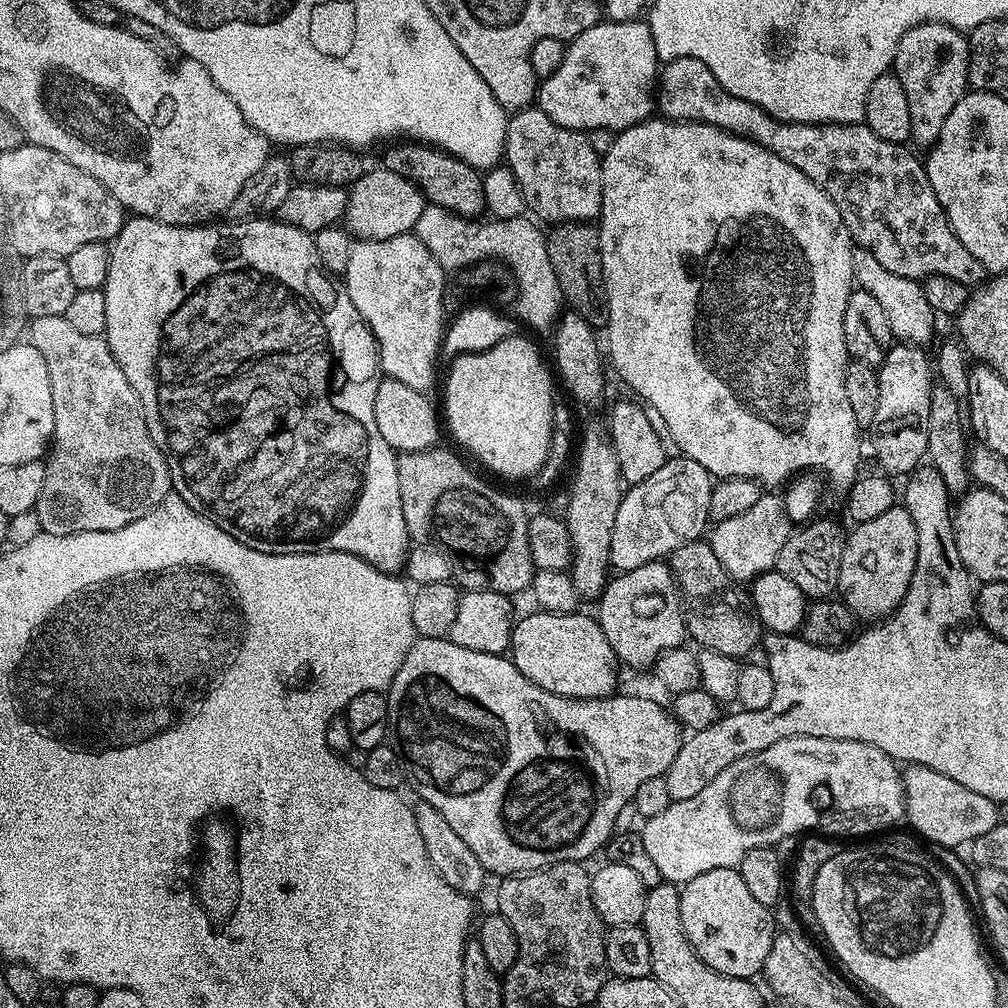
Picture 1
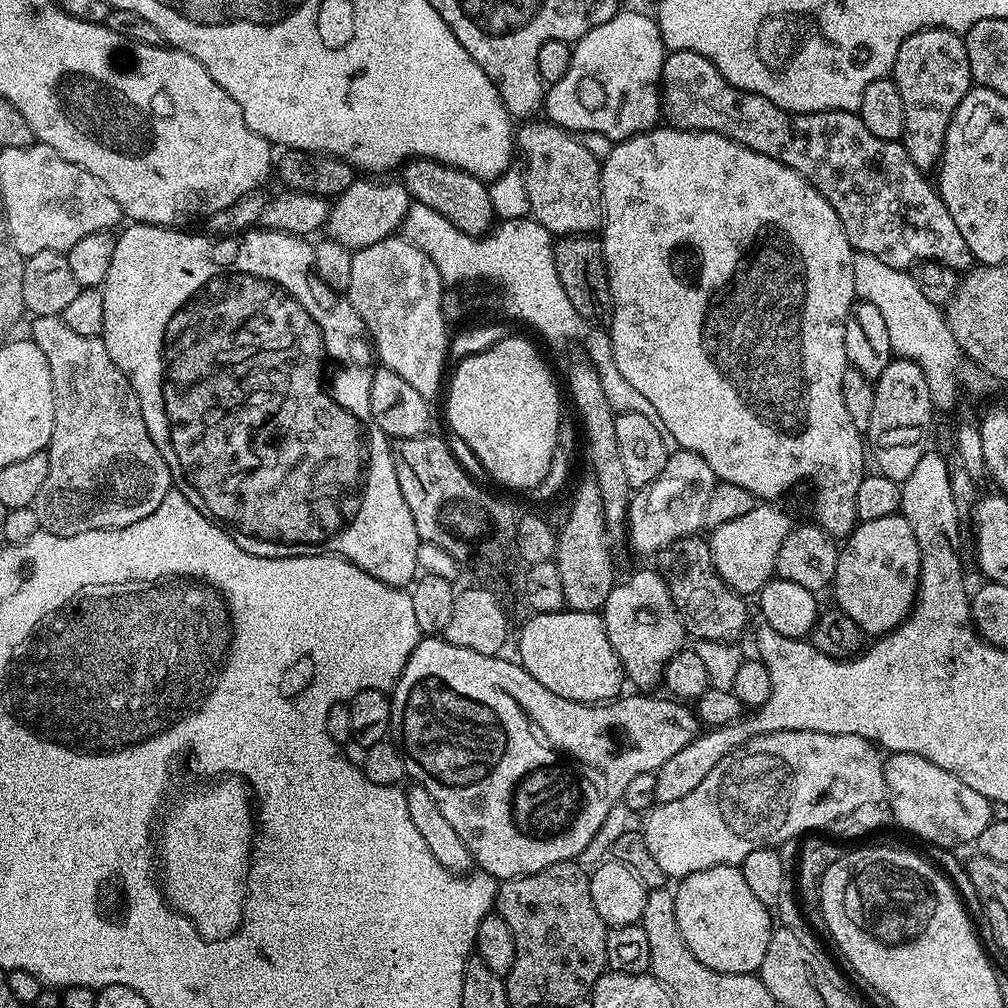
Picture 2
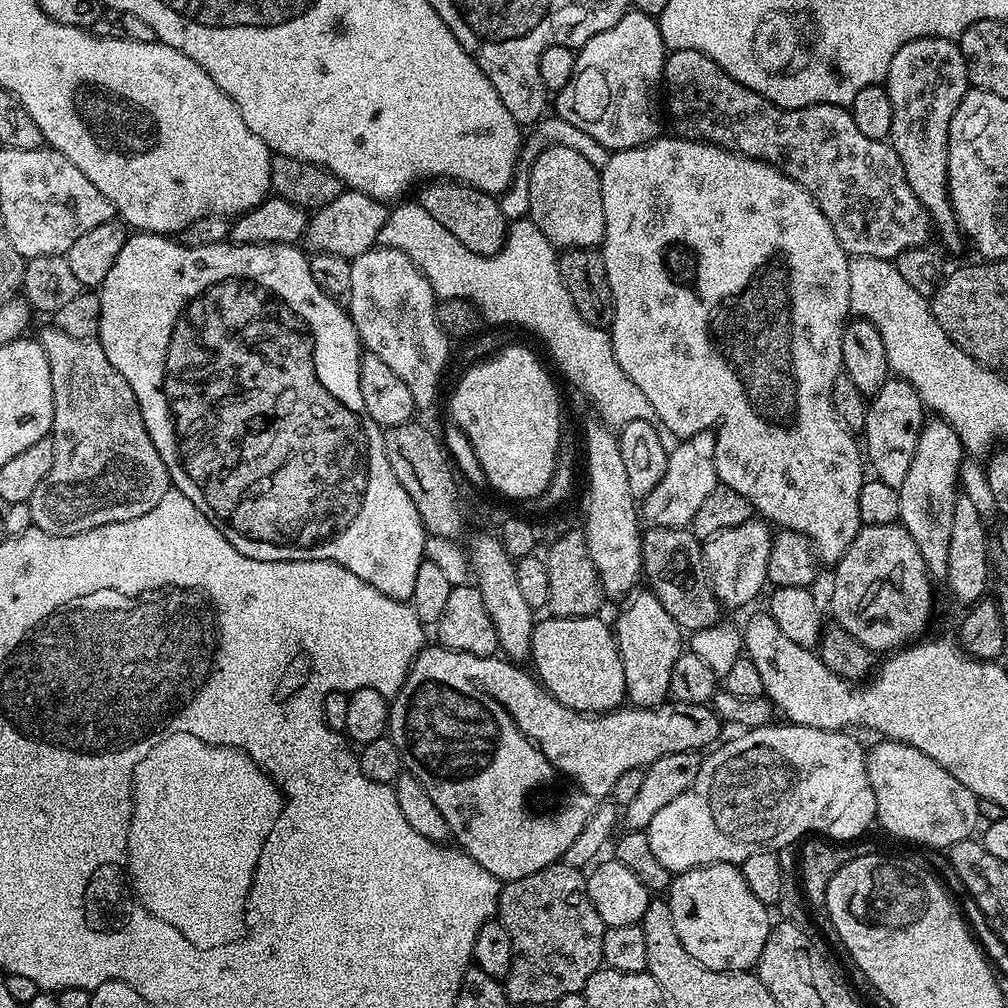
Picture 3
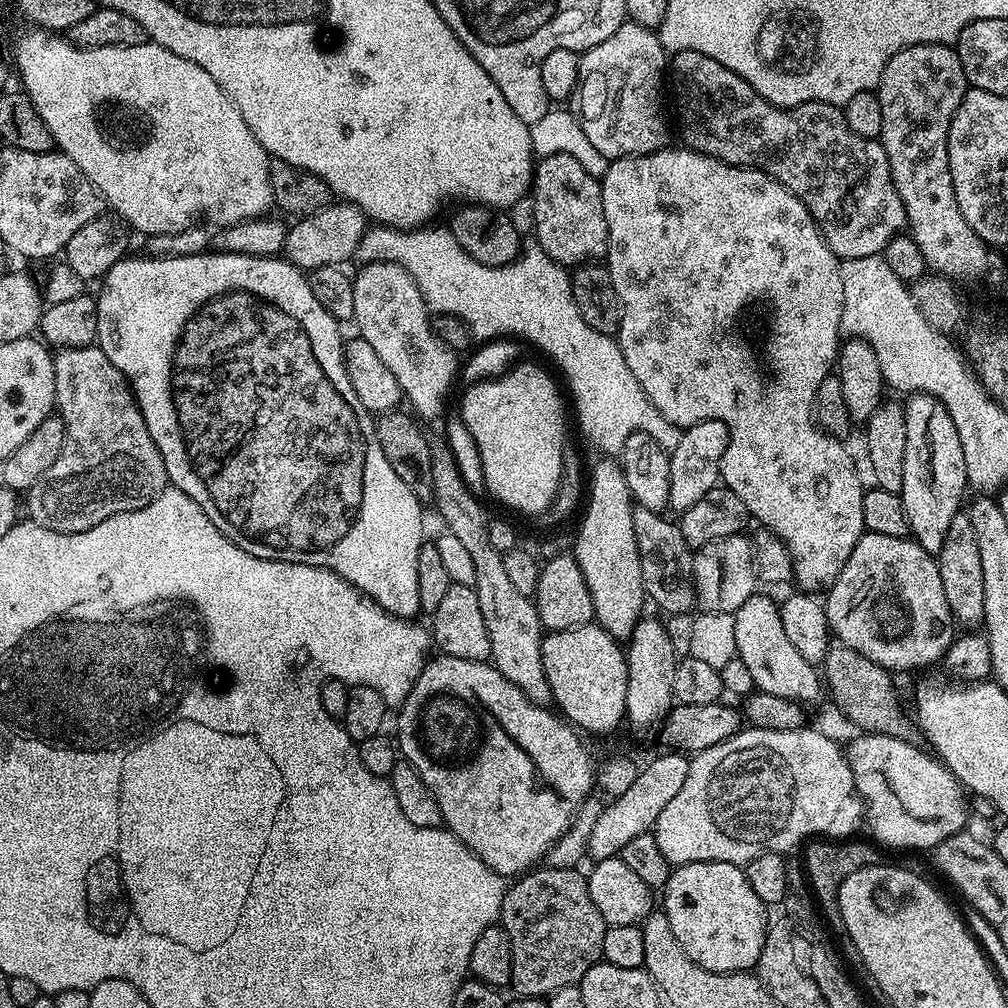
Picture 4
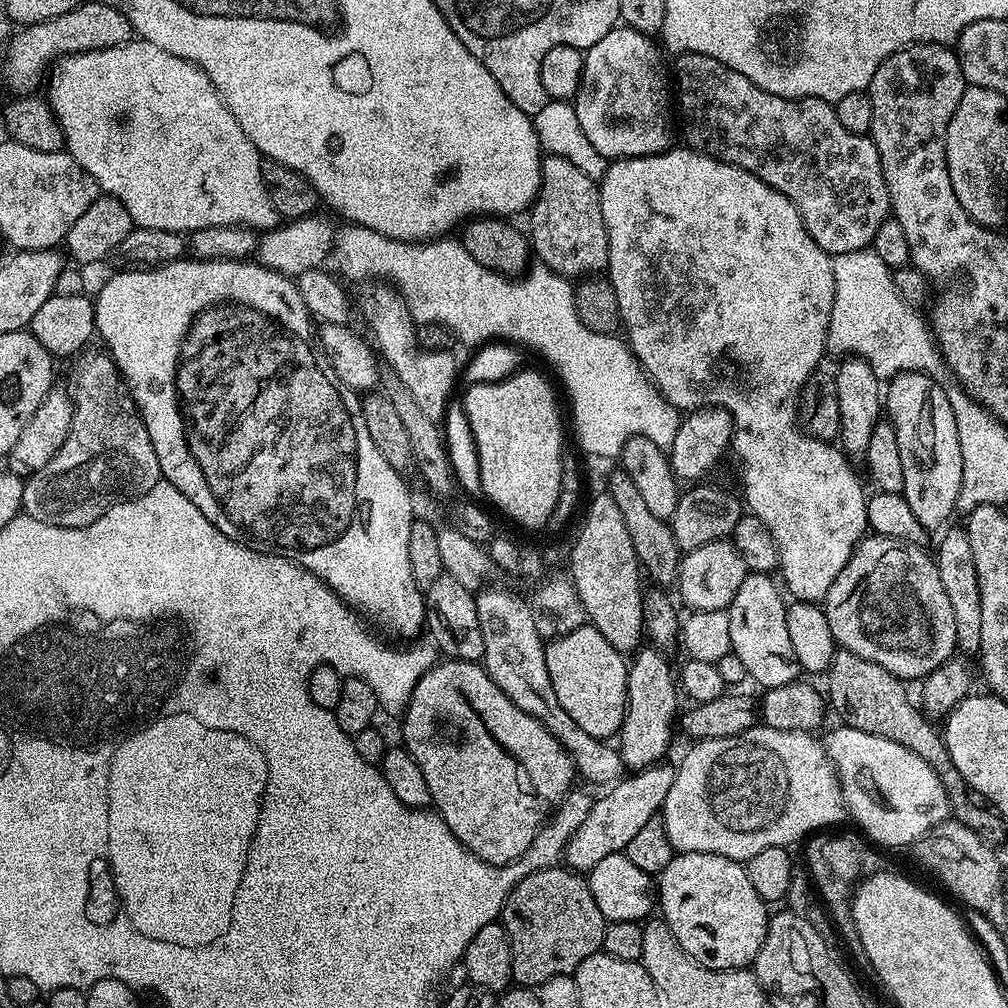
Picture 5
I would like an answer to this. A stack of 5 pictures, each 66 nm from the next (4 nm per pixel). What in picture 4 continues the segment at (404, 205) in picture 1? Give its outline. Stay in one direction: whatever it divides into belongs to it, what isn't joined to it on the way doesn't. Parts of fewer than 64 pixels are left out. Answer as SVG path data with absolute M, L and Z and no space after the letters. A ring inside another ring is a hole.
M330 202L325 208L299 217L296 225L288 228L282 249L283 259L289 260L301 270L317 268L326 264L343 265L344 259L355 253L366 227L366 217L355 204Z

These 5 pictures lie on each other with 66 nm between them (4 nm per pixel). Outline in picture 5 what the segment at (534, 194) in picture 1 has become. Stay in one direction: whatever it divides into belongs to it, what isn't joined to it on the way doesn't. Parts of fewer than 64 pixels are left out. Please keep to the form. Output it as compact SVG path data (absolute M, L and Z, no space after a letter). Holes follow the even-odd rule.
M545 155L540 162L540 189L530 209L532 232L530 248L535 259L560 276L588 278L608 267L608 235L606 222L602 218L602 202L597 181L586 176L566 158Z

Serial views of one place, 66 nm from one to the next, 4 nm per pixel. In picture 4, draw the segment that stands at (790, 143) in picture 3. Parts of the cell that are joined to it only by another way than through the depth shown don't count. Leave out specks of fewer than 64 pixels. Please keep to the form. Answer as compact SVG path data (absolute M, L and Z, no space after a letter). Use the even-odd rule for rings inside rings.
M682 50L671 57L670 96L671 99L672 96L676 99L676 120L674 116L674 124L675 127L676 124L680 127L680 136L684 139L681 141L687 147L694 152L713 156L715 160L721 160L727 164L739 164L741 168L756 168L759 172L764 172L770 178L777 180L782 186L786 186L786 190L790 190L795 194L804 203L808 213L815 218L816 227L820 229L820 233L828 241L830 250L841 262L853 260L854 258L881 255L885 246L894 237L901 235L905 231L908 215L894 184L894 178L890 172L890 158L886 156L886 150L880 145L879 139L871 140L854 134L854 130L850 130L850 126L846 122L843 111L837 105L827 104L826 102L806 102L793 108L779 108L771 104L766 98L762 98L762 94L758 94L758 90L754 90L754 86L750 86L750 82L746 82L738 74L734 74L734 70L722 66L722 62L714 62L714 58L710 58L698 50Z

